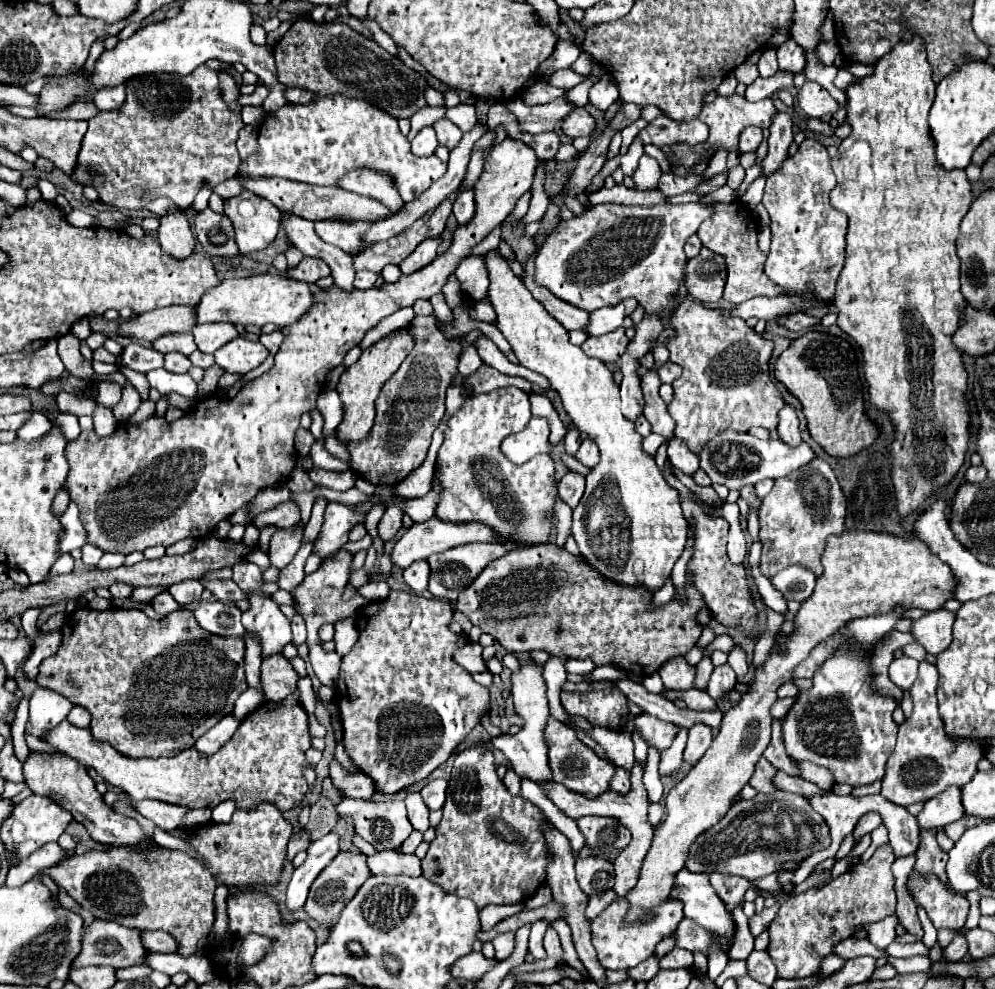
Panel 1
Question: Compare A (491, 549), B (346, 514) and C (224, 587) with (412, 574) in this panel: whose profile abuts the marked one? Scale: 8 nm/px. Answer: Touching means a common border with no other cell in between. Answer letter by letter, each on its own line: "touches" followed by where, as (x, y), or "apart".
A: touches (429, 573)
B: apart
C: apart

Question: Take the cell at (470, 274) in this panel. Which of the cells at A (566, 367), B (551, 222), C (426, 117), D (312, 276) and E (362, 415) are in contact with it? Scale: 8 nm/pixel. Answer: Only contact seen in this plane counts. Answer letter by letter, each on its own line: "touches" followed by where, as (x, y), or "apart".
A: touches (487, 275)
B: apart
C: apart
D: apart
E: apart

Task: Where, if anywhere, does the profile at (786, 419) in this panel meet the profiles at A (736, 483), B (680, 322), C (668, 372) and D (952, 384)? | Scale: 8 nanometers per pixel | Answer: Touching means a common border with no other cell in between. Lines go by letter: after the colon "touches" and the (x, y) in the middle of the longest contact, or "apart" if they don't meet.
A: touches (789, 443)
B: touches (778, 416)
C: apart
D: apart

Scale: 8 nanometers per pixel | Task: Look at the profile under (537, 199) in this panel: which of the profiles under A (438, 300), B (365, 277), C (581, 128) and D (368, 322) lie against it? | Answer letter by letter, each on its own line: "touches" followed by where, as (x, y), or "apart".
A: apart
B: apart
C: apart
D: touches (534, 174)

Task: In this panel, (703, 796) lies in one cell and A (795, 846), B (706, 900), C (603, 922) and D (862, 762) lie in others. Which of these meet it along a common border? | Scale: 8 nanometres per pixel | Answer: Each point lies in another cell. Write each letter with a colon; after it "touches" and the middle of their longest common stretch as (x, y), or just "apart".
A: touches (703, 832)
B: touches (674, 882)
C: touches (645, 915)
D: touches (871, 615)

